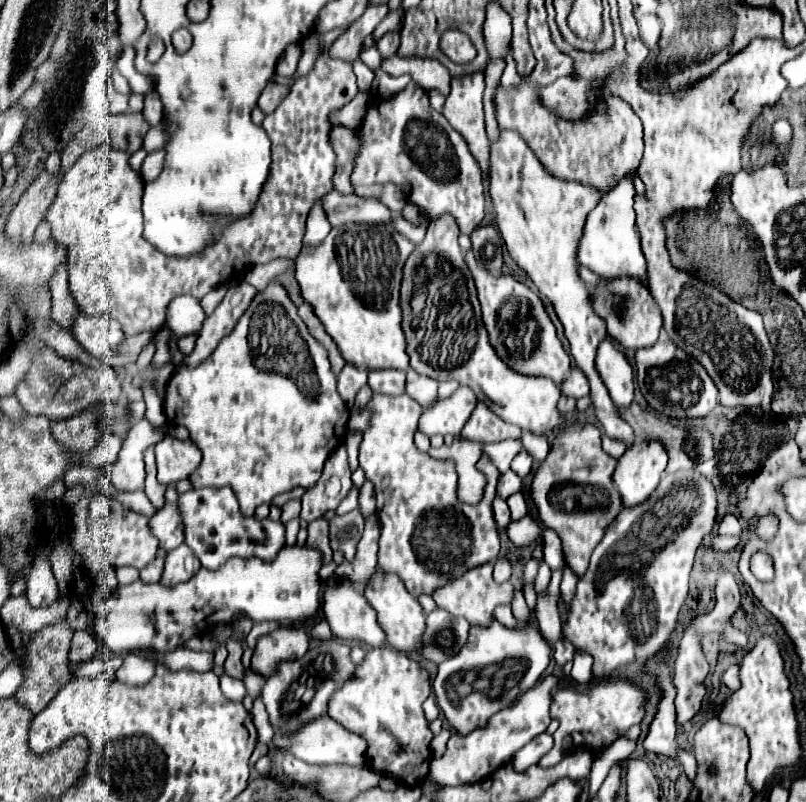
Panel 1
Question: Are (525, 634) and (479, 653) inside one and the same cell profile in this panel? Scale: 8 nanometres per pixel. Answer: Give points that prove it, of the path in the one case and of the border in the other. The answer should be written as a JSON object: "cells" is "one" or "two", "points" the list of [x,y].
{"cells":"one","points":[[500,639]]}

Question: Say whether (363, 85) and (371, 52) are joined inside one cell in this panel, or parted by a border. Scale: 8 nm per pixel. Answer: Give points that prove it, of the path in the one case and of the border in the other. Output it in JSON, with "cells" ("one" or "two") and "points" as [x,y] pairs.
{"cells":"two","points":[[359,58],[362,60],[362,63],[365,63],[370,69],[373,70]]}

